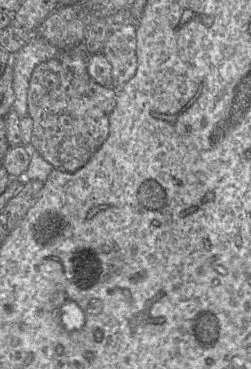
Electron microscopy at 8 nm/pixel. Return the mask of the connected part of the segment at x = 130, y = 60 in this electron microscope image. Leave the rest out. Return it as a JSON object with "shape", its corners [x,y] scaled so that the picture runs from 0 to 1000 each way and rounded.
{"shape":[[[502,62],[450,84],[422,106],[402,144],[442,173],[450,236],[482,238],[546,187],[542,154],[546,62]]]}

